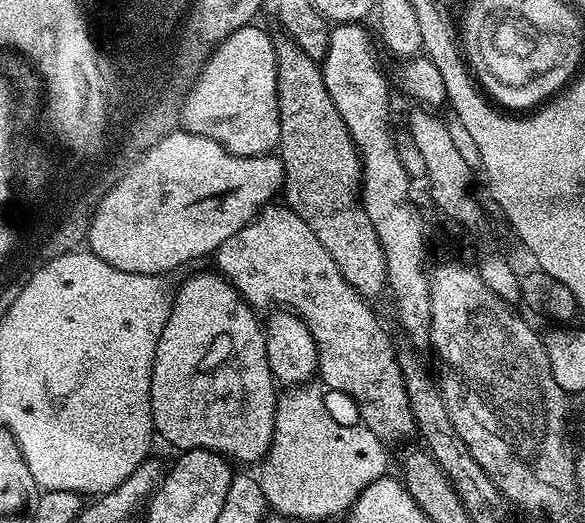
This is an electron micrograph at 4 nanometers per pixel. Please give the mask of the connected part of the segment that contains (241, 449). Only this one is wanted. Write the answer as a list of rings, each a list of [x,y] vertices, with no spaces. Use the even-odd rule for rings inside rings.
[[[203,271],[192,279],[187,279],[179,287],[179,292],[174,292],[171,301],[171,312],[165,321],[165,329],[161,329],[161,337],[157,341],[157,353],[153,357],[153,373],[151,374],[151,425],[152,428],[167,443],[179,447],[184,451],[216,451],[218,455],[230,461],[232,464],[255,463],[262,464],[271,448],[273,441],[273,429],[275,428],[275,404],[277,402],[277,384],[271,375],[269,361],[265,353],[265,327],[257,316],[256,308],[250,307],[236,291],[232,283],[228,283],[222,275]]]

